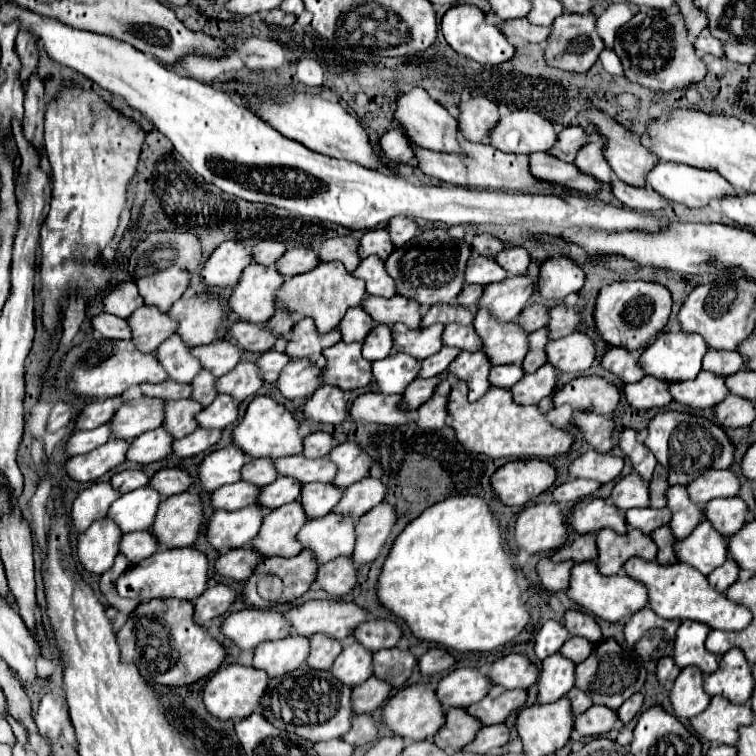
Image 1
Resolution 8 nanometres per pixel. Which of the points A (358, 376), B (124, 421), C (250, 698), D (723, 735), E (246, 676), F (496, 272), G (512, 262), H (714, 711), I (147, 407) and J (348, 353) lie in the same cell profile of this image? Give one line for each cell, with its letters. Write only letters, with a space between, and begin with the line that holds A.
A J
B I
C E
D H
F
G

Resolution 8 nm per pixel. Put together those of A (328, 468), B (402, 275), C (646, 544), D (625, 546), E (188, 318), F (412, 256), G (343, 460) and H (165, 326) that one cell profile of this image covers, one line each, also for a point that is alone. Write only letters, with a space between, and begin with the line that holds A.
A
B F
C D
E
G
H

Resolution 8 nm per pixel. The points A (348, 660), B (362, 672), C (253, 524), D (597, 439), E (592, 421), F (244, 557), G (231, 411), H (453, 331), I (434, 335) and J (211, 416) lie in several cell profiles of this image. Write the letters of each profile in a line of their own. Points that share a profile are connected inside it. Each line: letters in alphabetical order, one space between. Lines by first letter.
A B
C
D E
F
G J
H
I

